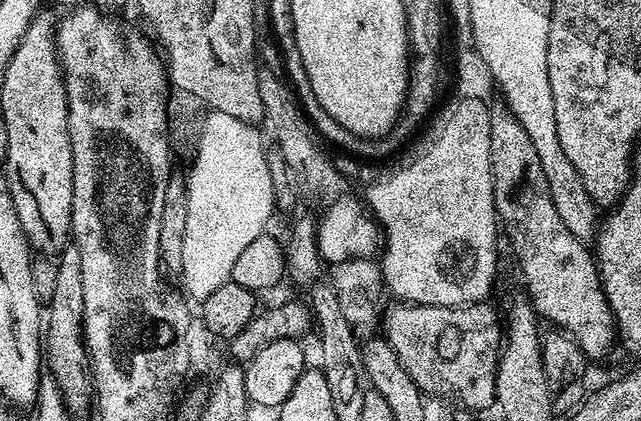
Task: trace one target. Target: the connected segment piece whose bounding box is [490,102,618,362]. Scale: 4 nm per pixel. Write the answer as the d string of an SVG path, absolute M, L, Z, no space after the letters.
M497 102L491 105L490 111L490 166L492 167L492 185L494 186L494 206L502 232L508 235L512 243L512 252L520 263L520 272L524 275L524 284L528 287L527 299L536 309L537 317L549 320L549 325L559 331L566 332L578 342L589 361L600 360L618 340L616 319L608 305L604 287L600 281L600 271L596 268L593 249L583 240L579 240L558 218L558 210L554 207L554 198L550 198L550 182L546 182L546 170L542 170L542 158L538 158L538 150L534 150L534 142L530 142L530 134L508 105Z

